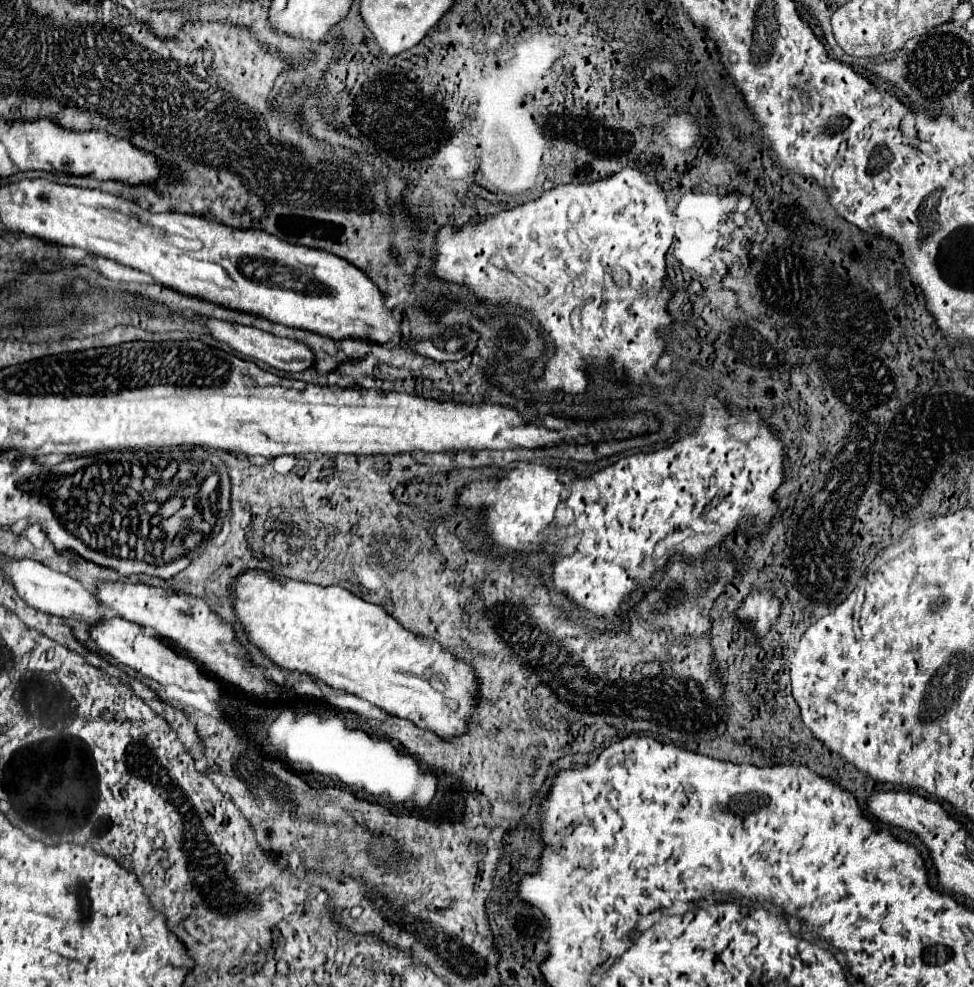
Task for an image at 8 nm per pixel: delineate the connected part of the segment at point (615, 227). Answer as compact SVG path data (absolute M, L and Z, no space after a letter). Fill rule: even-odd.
M625 167L617 175L613 175L609 179L603 179L603 181L595 181L595 183L587 183L587 185L557 185L555 189L543 193L535 201L519 205L513 211L501 211L499 215L495 215L495 217L491 217L491 219L487 219L487 221L483 221L483 223L479 223L475 227L467 225L467 227L463 227L463 229L459 229L455 233L465 233L465 259L467 259L467 263L465 263L463 271L473 271L473 275L445 277L445 279L469 285L475 291L475 295L479 295L485 303L505 303L505 301L519 303L521 307L529 309L539 319L539 323L545 327L545 331L549 331L549 335L553 337L555 355L549 359L543 379L533 383L533 389L539 389L539 391L563 389L565 393L571 393L571 395L583 393L587 389L587 385L589 385L589 379L585 375L585 367L591 361L595 361L595 363L607 363L609 361L609 363L613 363L613 371L615 371L615 375L619 379L623 379L623 369L627 369L627 375L629 375L631 381L643 383L643 381L651 379L653 385L659 387L659 389L663 389L667 385L673 385L677 381L675 373L659 375L657 369L655 369L655 365L657 365L657 361L659 361L659 357L661 357L661 353L663 353L663 349L667 345L667 341L659 335L659 327L671 329L671 325L673 325L673 319L667 313L669 293L667 293L665 283L663 283L663 277L665 277L665 253L667 253L669 245L673 243L673 213L667 209L665 193L657 185L655 173L643 173L637 167Z

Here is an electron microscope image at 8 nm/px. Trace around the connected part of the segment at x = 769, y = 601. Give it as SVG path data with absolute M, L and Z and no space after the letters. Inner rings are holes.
M753 591L741 603L735 617L739 621L747 621L749 627L755 629L759 635L765 635L779 617L779 601L773 593Z

